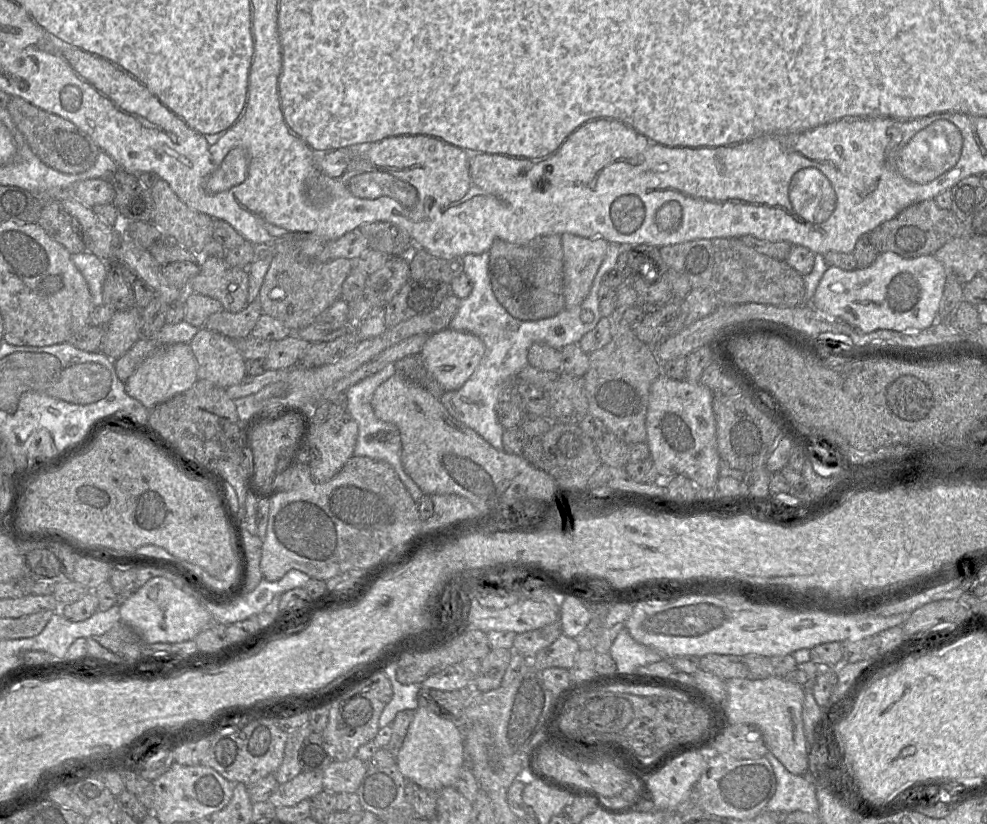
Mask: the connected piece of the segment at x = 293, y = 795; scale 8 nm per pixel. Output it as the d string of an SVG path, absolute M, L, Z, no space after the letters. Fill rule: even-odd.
M323 771L301 772L288 782L280 784L268 801L275 807L295 806L322 790Z

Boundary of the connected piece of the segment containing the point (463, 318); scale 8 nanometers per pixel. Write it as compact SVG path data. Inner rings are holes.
M609 243L606 256L601 263L597 274L594 278L592 287L585 300L577 306L570 309L563 309L557 315L550 318L543 318L538 320L519 320L513 317L497 300L495 297L491 281L489 277L489 255L488 252L479 254L466 254L463 258L465 273L473 283L471 294L465 299L461 299L460 307L450 322L449 328L454 330L472 333L478 336L485 345L484 356L464 385L458 390L445 391L440 397L440 401L446 407L448 412L457 420L464 423L469 428L475 429L482 438L484 438L490 445L497 450L503 450L502 437L505 429L499 423L497 418L497 407L502 399L514 393L516 388L516 375L524 369L528 364L527 354L528 350L534 343L544 343L558 350L562 349L568 344L578 344L584 334L596 327L600 319L603 317L599 306L599 288L602 284L604 276L615 269L619 254L624 249L631 249L628 246L619 243ZM590 311L593 314L593 320L590 323L583 322L581 313Z

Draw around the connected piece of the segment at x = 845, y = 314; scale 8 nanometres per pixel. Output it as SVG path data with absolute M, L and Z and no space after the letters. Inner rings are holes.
M884 252L866 268L847 271L829 266L811 300L818 310L841 318L865 333L895 330L921 332L938 319L947 272L934 255L905 258Z

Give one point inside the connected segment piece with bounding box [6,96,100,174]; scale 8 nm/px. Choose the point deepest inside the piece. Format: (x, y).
(58, 143)

